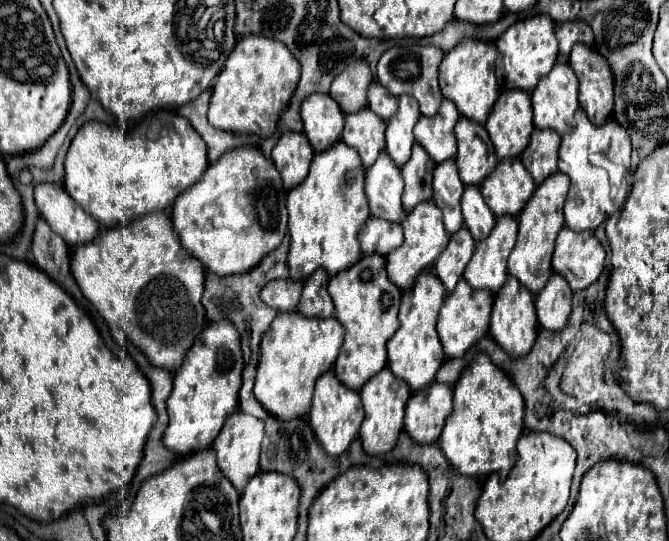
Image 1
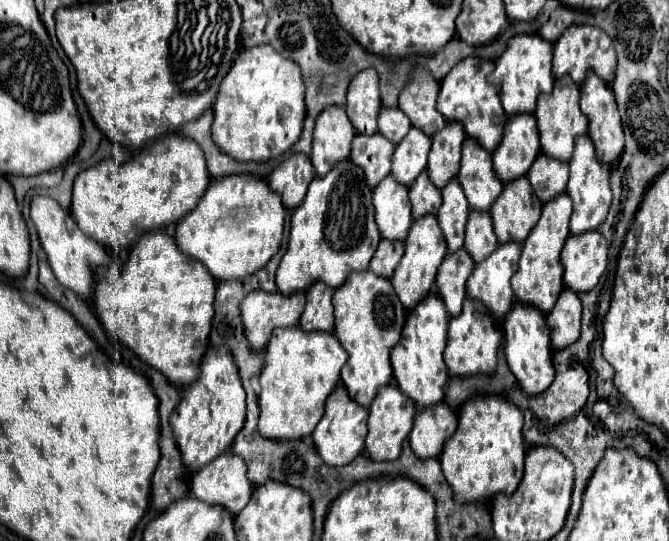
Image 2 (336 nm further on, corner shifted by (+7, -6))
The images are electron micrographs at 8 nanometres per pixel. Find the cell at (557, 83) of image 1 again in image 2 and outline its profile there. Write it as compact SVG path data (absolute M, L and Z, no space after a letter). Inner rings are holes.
M568 75L556 79L554 91L550 95L538 97L534 117L538 121L542 153L548 153L548 157L558 161L570 161L576 137L588 133L588 119L580 111L580 87Z

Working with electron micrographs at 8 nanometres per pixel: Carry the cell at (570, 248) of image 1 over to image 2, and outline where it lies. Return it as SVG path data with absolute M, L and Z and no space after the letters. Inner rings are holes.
M598 231L570 235L562 249L564 285L576 293L592 291L606 267L608 245Z

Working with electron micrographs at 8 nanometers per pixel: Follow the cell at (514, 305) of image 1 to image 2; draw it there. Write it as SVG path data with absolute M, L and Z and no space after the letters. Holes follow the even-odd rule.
M516 301L504 323L504 353L510 371L526 395L540 395L552 385L556 375L552 367L552 345L548 337L546 315L540 313L540 309Z

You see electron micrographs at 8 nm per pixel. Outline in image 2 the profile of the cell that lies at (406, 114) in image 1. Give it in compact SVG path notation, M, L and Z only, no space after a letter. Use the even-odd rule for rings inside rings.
M416 127L410 129L410 133L402 139L392 157L392 175L396 177L396 181L400 181L406 187L412 185L412 181L416 181L416 177L428 165L430 145L430 137L426 137Z

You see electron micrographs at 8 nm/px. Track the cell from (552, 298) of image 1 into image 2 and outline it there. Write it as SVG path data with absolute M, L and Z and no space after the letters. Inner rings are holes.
M564 289L556 301L554 311L546 317L554 349L564 349L580 337L580 315L582 305L576 291Z

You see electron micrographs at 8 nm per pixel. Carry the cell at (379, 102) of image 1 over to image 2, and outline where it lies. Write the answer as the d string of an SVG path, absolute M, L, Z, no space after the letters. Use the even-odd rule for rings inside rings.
M382 109L378 115L378 129L384 137L388 137L394 145L398 145L406 133L412 129L412 123L408 121L408 117L398 109Z

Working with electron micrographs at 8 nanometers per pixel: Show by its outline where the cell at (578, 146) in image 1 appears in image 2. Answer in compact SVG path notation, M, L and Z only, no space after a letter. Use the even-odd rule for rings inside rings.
M582 135L576 139L574 153L570 159L570 179L568 179L566 193L570 195L570 199L574 203L574 213L572 213L572 221L570 221L572 235L582 235L586 231L594 231L600 223L604 223L608 209L610 209L610 201L612 201L610 167L596 159L594 145L588 135Z

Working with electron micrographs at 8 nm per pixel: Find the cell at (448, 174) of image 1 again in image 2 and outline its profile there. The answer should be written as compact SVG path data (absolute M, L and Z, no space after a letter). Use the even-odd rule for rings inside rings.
M452 179L442 189L442 199L444 201L442 201L442 207L436 215L436 219L440 223L440 229L444 231L444 237L448 243L448 253L456 253L458 249L464 247L464 231L466 231L470 205L456 179Z

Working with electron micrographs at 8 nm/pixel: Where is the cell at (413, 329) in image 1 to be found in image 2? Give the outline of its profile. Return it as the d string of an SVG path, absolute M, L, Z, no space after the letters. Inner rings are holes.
M430 293L426 299L416 305L408 317L402 331L402 337L398 345L392 349L392 367L396 383L412 401L416 401L416 407L426 409L432 405L438 405L444 399L444 389L448 381L448 369L444 365L442 353L446 349L446 335L448 335L448 311L444 309L444 301Z

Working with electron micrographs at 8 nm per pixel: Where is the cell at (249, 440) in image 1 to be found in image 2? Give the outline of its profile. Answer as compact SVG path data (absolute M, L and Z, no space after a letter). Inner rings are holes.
M232 451L222 453L192 475L190 493L210 505L224 505L236 515L252 497L244 461Z

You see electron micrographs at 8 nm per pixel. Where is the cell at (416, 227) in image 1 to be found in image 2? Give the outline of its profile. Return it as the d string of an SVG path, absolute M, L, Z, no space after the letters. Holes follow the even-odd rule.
M426 215L426 217L418 219L418 221L414 221L414 225L412 225L412 229L408 233L408 239L404 243L406 243L406 253L404 253L396 273L392 277L392 285L394 285L396 295L400 297L402 305L406 309L412 309L412 307L416 307L416 303L420 303L432 291L438 267L442 265L448 249L446 249L442 229L440 229L434 215Z

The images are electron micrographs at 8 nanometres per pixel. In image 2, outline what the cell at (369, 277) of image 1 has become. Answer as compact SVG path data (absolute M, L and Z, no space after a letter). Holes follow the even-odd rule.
M372 271L352 273L348 281L334 291L334 335L340 339L342 347L348 351L348 361L342 367L342 381L348 395L362 407L372 403L376 389L392 381L390 351L400 341L400 333L406 321L406 309L400 305L390 279L374 275Z

